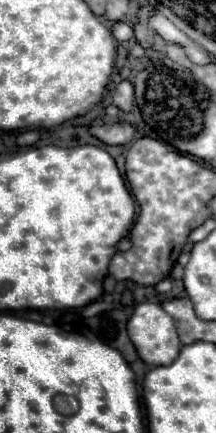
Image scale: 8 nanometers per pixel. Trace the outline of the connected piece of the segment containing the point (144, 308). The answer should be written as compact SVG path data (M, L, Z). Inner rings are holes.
M143 302L135 308L127 322L127 334L139 358L151 366L171 364L181 350L173 318L153 302Z

